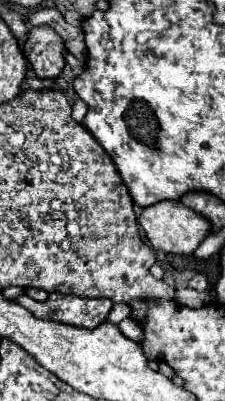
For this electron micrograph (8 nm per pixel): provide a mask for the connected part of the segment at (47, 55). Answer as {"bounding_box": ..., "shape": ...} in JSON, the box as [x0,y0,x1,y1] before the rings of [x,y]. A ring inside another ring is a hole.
{"bounding_box":[22,27,64,79],"shape":[[[32,27],[22,51],[38,79],[56,79],[64,69],[64,45],[52,27]]]}

